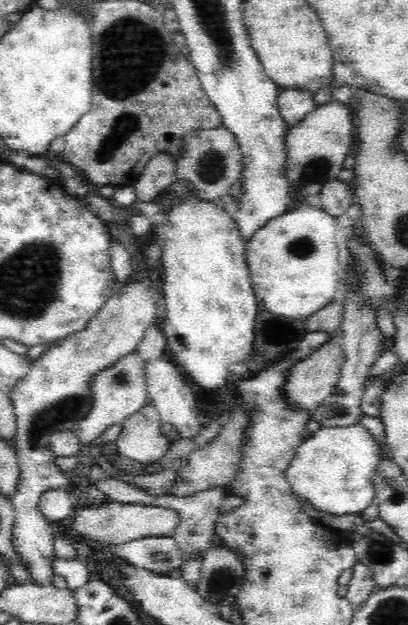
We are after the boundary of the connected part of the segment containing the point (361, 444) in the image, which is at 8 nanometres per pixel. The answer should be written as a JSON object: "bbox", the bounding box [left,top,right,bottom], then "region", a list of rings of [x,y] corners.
{"bbox":[286,423,380,514],"region":[[[358,423],[351,426],[321,427],[296,448],[286,470],[286,478],[295,496],[305,498],[315,510],[329,514],[360,513],[375,496],[380,444],[369,430]]]}

